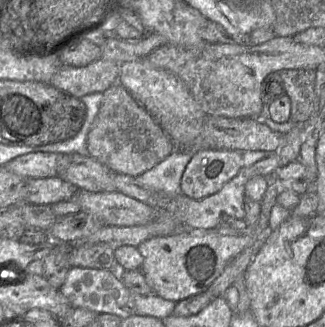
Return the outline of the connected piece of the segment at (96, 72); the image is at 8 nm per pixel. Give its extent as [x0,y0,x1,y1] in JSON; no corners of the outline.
[50,58,119,97]

